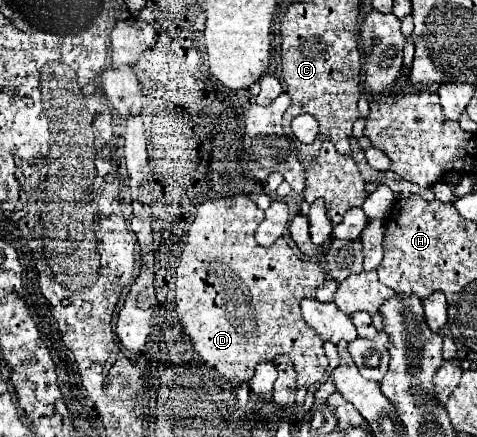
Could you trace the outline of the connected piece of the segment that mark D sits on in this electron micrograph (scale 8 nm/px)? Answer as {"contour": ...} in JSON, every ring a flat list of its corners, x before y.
{"contour":[[236,194,234,198,216,198,216,202,204,202,204,206,200,206,200,210,196,210,196,220,186,220,186,224,158,224,158,238,166,238,166,256,168,256,168,298,160,298,160,308,162,308,162,348,168,354,194,354,196,364,204,366,204,368,212,368,212,372,220,372,224,382,228,382,228,386,232,386,234,394,238,394,238,388,242,384,250,384,256,366,262,360,272,360,280,354,288,354,290,360,294,362,294,368,298,368,298,382,296,388,304,388,314,384,316,380,322,380,324,372,326,372,326,356,322,350,322,340,314,334,314,330,308,330,308,326,302,322,302,314,300,314,300,302,302,298,316,298,316,288,322,286,326,282,326,272,322,270,322,266,318,262,310,262,310,260,300,260,296,256,296,252,290,246,272,246,272,248,260,248,254,240,254,230,258,228,258,224,264,220,264,212,256,206,256,202,252,200,252,196,248,194]]}

